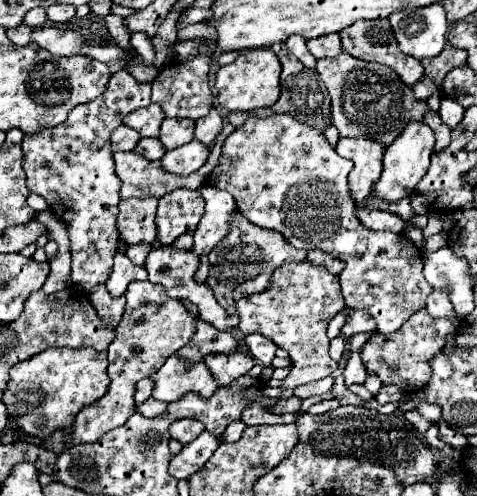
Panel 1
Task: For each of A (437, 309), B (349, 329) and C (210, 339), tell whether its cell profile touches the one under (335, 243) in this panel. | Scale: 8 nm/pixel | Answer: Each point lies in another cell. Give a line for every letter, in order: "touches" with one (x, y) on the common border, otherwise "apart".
A: touches (426, 297)
B: touches (367, 313)
C: apart

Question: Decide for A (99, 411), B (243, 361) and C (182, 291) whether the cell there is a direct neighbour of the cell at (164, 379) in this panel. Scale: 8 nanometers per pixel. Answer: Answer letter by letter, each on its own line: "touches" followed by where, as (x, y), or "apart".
A: touches (163, 364)
B: touches (211, 373)
C: apart

